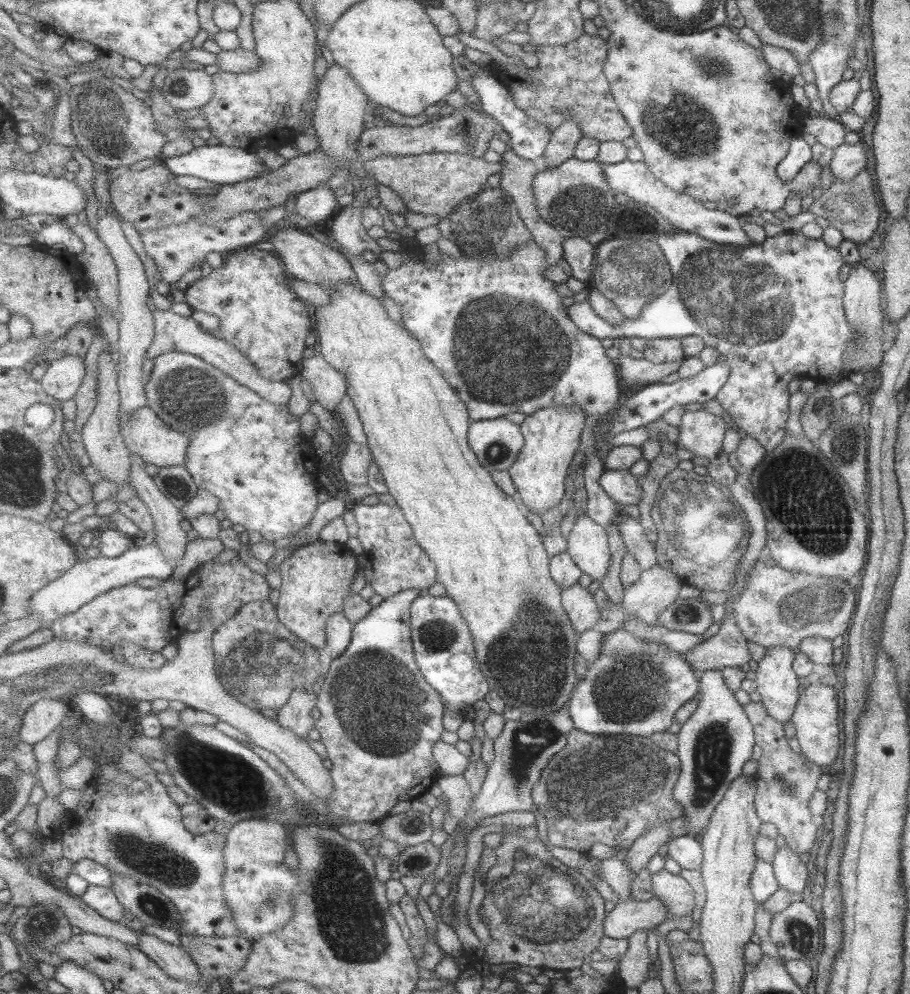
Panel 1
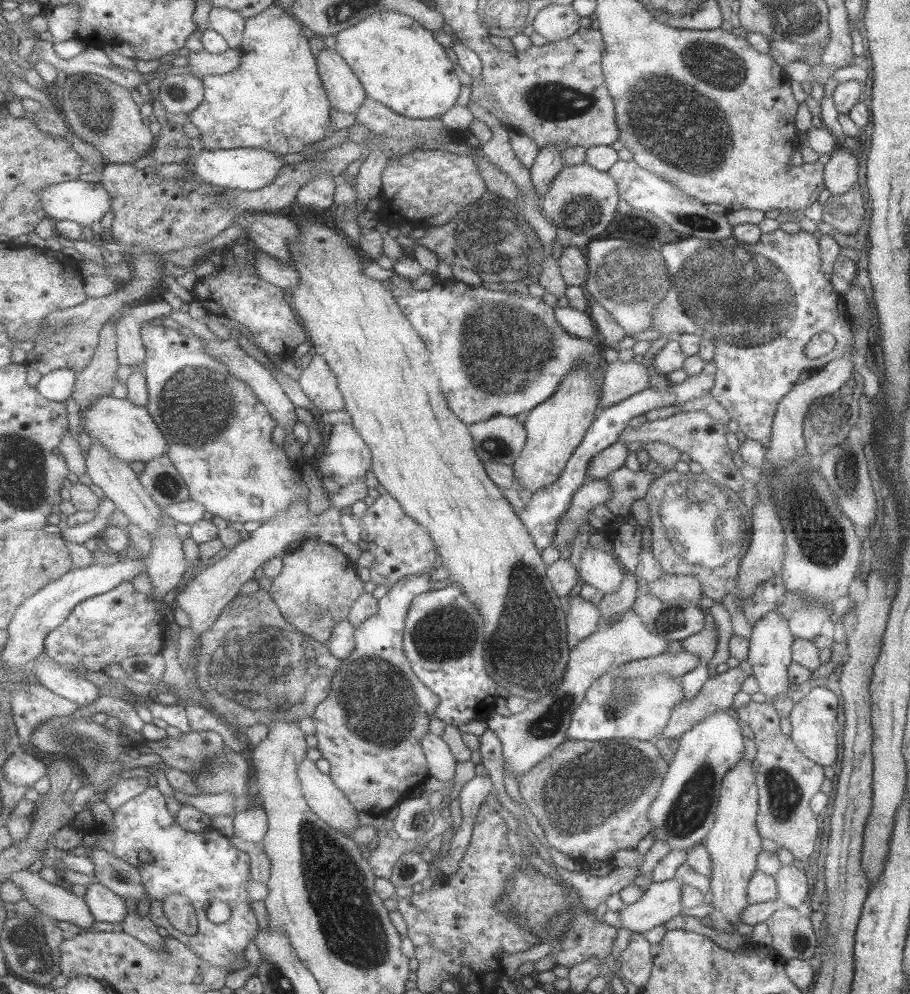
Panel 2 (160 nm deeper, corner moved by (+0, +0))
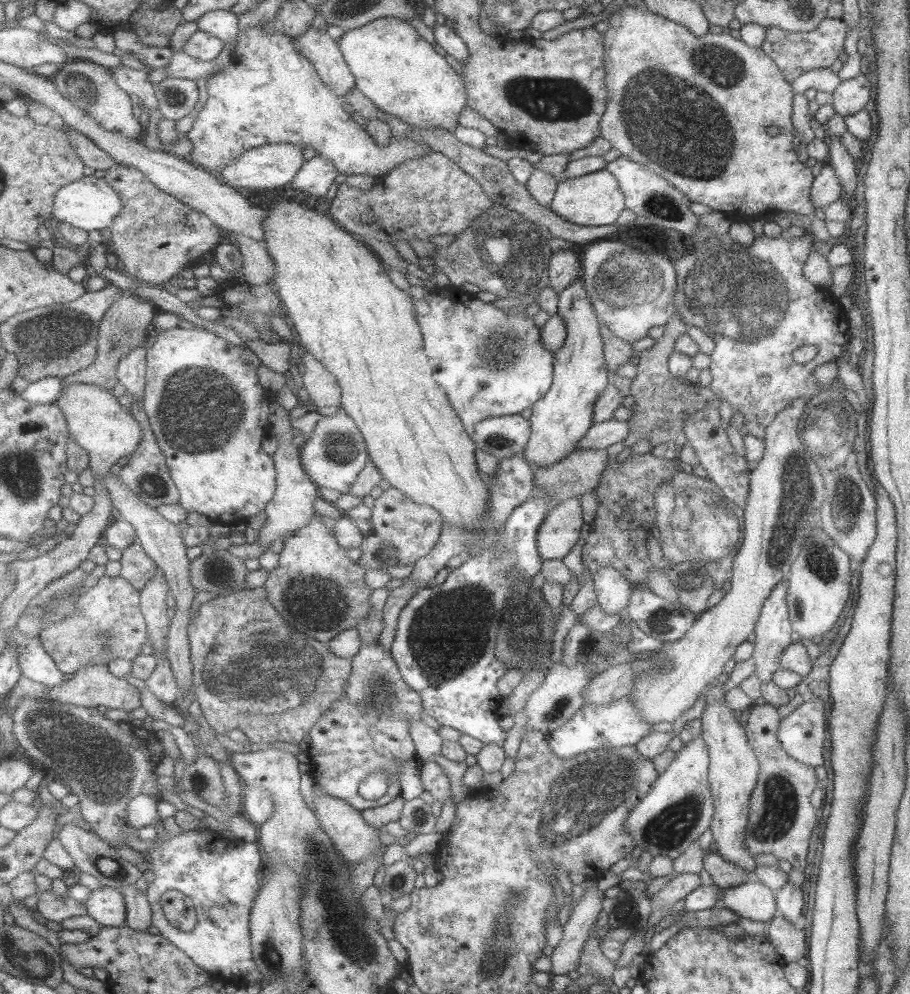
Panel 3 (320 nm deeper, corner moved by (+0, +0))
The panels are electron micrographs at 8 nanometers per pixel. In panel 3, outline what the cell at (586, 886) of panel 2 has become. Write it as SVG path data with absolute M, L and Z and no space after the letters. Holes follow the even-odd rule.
M598 876L589 877L584 880L583 888L585 894L581 899L577 899L577 904L569 913L567 922L562 926L562 935L559 943L554 948L554 952L551 955L551 975L555 974L567 974L571 970L577 970L580 963L580 954L584 948L584 944L588 939L588 933L590 932L591 926L597 920L597 914L601 912L600 904L603 898L603 892L597 893L597 884L595 888L587 888L587 883L595 882Z

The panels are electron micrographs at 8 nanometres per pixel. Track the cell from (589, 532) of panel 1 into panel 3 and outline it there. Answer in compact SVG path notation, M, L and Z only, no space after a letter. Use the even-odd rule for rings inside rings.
M602 566L592 577L597 604L605 614L625 610L633 584L610 566Z

